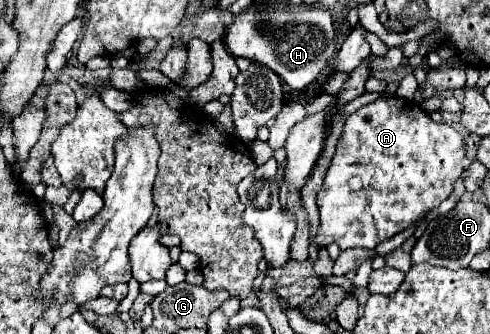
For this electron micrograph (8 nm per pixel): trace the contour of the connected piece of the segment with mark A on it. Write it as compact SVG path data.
M381 97L363 105L347 117L337 151L317 193L317 207L321 215L321 225L315 237L317 245L325 247L329 243L337 243L341 251L349 247L375 249L381 241L391 239L415 223L421 215L439 207L451 195L453 183L463 173L463 161L463 137L451 125L435 123L413 99Z

